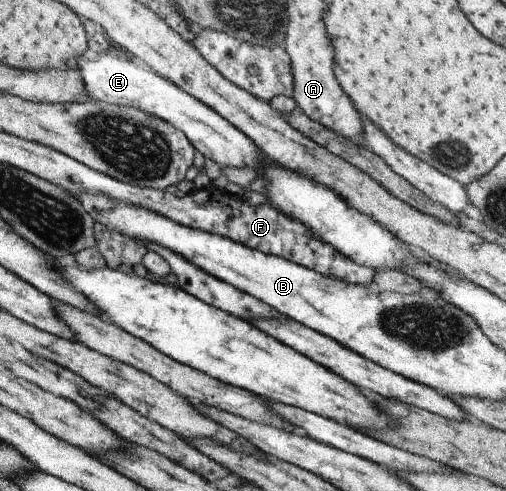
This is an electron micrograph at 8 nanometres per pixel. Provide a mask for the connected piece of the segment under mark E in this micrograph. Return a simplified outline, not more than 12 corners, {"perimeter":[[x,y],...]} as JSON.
{"perimeter":[[116,54],[78,62],[89,100],[161,118],[222,167],[268,158],[215,110]]}

